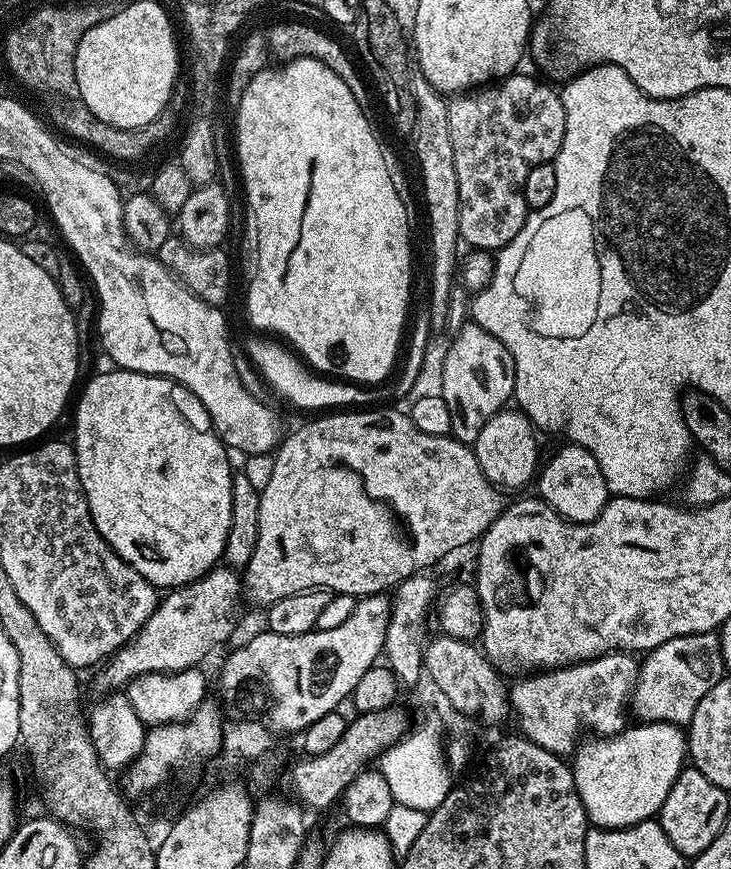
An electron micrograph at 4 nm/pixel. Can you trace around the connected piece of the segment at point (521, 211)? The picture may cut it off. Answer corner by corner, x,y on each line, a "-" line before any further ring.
520,75
505,76
491,86
448,100
460,194
460,238
476,250
505,248
522,230
530,211
524,197
526,174
534,166
555,161
562,146
565,97
532,76

